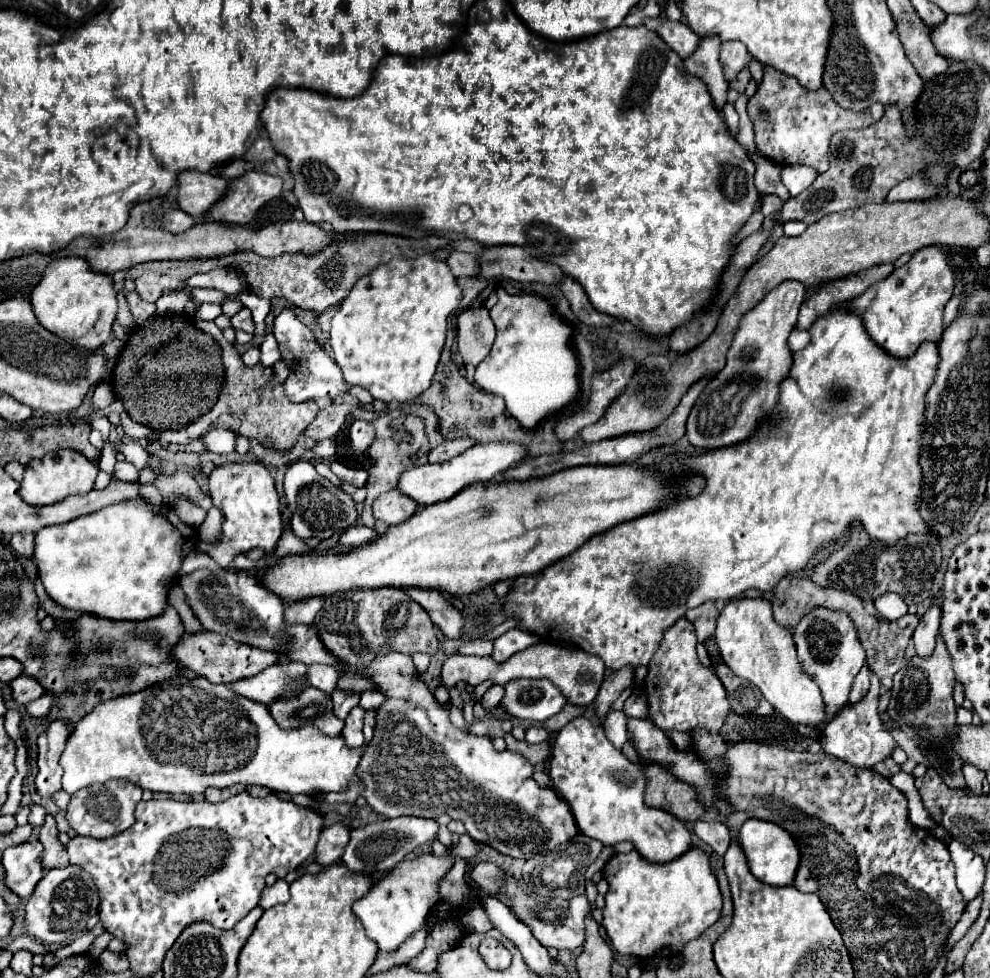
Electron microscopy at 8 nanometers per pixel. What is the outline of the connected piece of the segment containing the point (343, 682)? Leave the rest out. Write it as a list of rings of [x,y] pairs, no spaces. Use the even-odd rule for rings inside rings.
[[[353,673],[341,675],[339,687],[341,687],[341,689],[349,689],[349,691],[357,691],[357,693],[363,693],[363,691],[367,691],[367,689],[375,689],[369,679],[361,679],[359,675],[353,675]]]

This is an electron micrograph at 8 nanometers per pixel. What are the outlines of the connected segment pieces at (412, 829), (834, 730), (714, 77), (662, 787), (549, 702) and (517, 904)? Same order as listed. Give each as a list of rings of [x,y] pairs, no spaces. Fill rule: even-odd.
[[[395,817],[367,823],[351,831],[351,843],[345,847],[343,863],[353,873],[363,873],[373,879],[379,879],[385,871],[399,865],[411,851],[425,843],[431,843],[437,837],[437,829],[437,821],[423,817]]]
[[[871,673],[871,689],[865,695],[863,701],[851,705],[849,709],[841,709],[837,717],[827,725],[823,731],[823,745],[825,751],[839,757],[841,761],[855,765],[855,767],[873,767],[875,763],[887,759],[891,755],[891,749],[895,747],[893,737],[883,729],[879,713],[877,713],[877,697],[879,697],[881,681],[875,673]]]
[[[701,39],[699,51],[695,51],[695,55],[685,59],[685,69],[691,71],[691,75],[705,81],[717,111],[721,111],[723,105],[727,103],[727,89],[729,89],[729,83],[723,79],[719,63],[719,45],[721,45],[719,39]]]
[[[649,763],[647,765],[647,791],[645,803],[649,807],[667,811],[675,815],[679,821],[697,821],[705,813],[703,803],[699,803],[699,795],[695,787],[679,781],[665,767]]]
[[[515,679],[505,685],[501,703],[511,717],[547,721],[563,709],[567,699],[549,679]]]
[[[505,871],[507,883],[501,891],[503,899],[507,899],[509,905],[513,905],[515,913],[519,915],[519,919],[523,919],[523,923],[527,923],[533,929],[533,935],[539,939],[539,943],[543,943],[543,947],[555,947],[555,949],[577,949],[585,943],[585,917],[591,911],[591,905],[587,901],[585,895],[577,895],[569,901],[563,899],[539,899],[537,895],[527,895],[531,891],[527,891],[527,887],[519,885],[511,873]]]

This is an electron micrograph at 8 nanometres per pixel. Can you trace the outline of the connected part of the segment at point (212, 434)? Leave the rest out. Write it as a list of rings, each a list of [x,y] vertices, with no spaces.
[[[211,429],[211,431],[201,435],[201,441],[203,441],[207,451],[219,453],[219,455],[229,455],[229,453],[233,453],[235,437],[237,435],[227,431],[227,429]]]

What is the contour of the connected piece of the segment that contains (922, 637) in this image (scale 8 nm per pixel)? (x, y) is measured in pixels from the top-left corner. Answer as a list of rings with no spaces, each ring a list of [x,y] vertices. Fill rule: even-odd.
[[[929,607],[929,611],[921,617],[915,633],[913,633],[913,643],[915,651],[919,657],[929,657],[935,649],[935,639],[937,639],[937,629],[939,629],[939,607]]]

